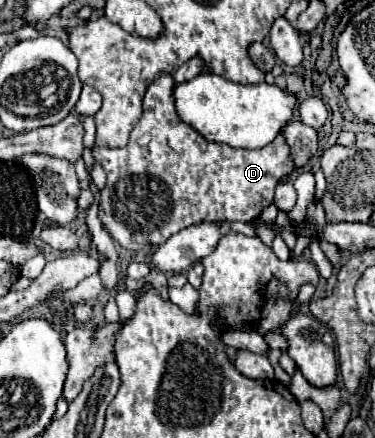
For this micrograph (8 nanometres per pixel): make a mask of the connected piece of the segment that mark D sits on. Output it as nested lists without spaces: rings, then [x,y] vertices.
[[[160,75],[150,83],[144,95],[144,113],[138,125],[130,133],[130,141],[120,149],[94,147],[94,159],[102,163],[106,171],[106,189],[100,193],[100,209],[98,217],[108,233],[130,251],[138,251],[146,245],[158,247],[162,241],[168,241],[174,233],[186,229],[186,225],[194,225],[198,221],[212,219],[228,219],[228,221],[254,221],[264,207],[268,207],[274,199],[274,187],[278,181],[284,181],[292,175],[294,165],[290,157],[290,149],[280,133],[270,145],[254,151],[232,149],[224,143],[206,141],[194,127],[184,123],[174,107],[174,79],[172,75]]]

